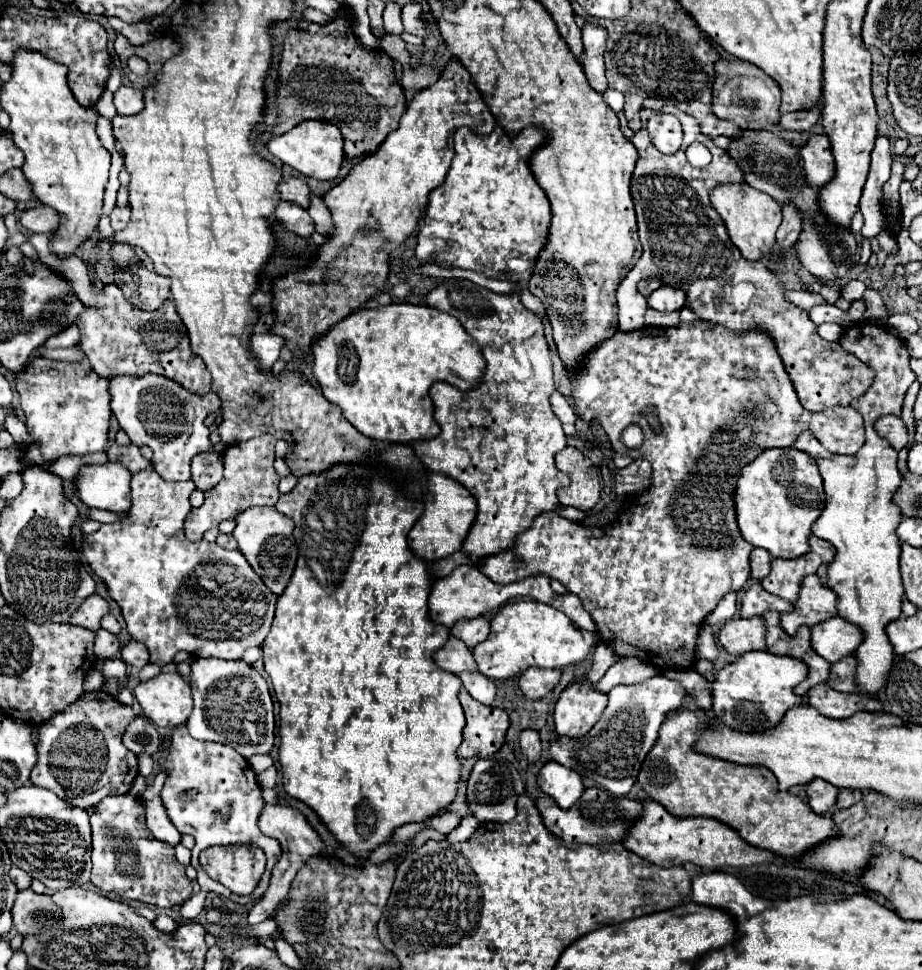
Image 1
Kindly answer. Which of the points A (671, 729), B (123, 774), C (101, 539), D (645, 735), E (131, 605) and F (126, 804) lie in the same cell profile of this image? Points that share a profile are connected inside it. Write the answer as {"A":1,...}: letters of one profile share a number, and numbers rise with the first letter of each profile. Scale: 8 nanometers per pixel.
{"A":1,"B":2,"C":3,"D":4,"E":3,"F":5}

